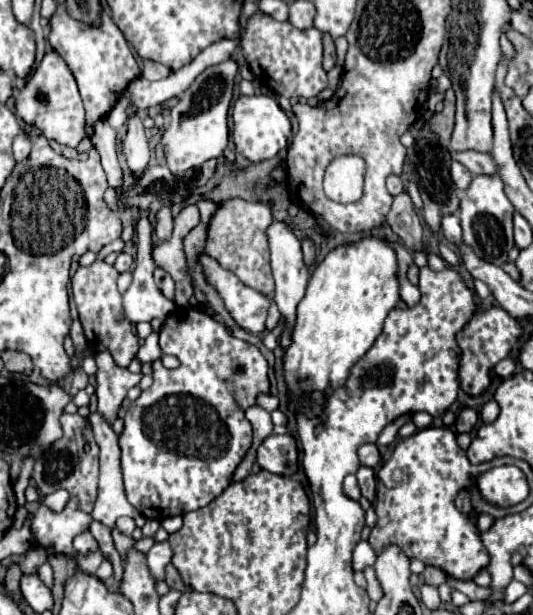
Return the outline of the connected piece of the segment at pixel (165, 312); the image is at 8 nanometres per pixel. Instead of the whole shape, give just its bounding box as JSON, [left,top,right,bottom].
[124,211,176,323]

